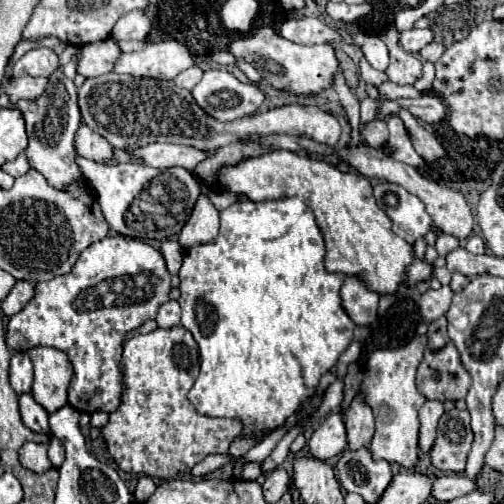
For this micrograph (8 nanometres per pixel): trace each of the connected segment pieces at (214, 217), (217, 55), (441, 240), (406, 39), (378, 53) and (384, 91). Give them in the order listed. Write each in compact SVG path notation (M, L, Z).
M199 195L193 213L179 233L181 247L191 247L203 241L213 241L219 231L219 211L207 195Z
M221 49L221 51L213 51L211 53L211 59L219 65L237 65L237 59L227 51L227 49Z
M439 235L437 237L437 243L435 243L435 249L437 249L437 253L439 255L447 255L447 253L451 253L453 249L457 249L459 247L459 239L457 237L453 237L453 235Z
M409 29L401 33L401 47L409 53L419 53L433 39L435 39L433 29Z
M355 33L353 41L355 41L355 45L359 45L363 49L365 59L371 63L371 67L375 67L379 71L387 69L387 65L389 65L389 53L387 53L385 43L379 37Z
M383 83L379 87L379 93L381 93L381 100L395 100L399 98L418 98L421 97L421 93L413 87L413 85L395 85L395 83Z

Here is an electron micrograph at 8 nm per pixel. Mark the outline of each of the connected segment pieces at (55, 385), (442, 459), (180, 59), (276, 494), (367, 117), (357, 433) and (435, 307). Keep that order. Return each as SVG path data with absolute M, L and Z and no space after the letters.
M35 347L29 351L35 377L31 395L47 411L55 413L67 405L67 387L71 381L71 363L67 355L53 347Z
M451 409L439 419L437 439L431 449L431 463L441 471L465 471L473 431L469 427L469 411Z
M175 39L147 43L143 51L123 53L115 65L115 73L127 73L135 77L175 79L181 71L195 65L193 55L183 43Z
M277 467L267 473L267 479L263 483L263 495L269 503L279 501L287 489L289 489L289 475L283 467Z
M367 97L365 101L361 101L361 123L359 123L359 131L363 131L363 127L367 123L375 121L375 101L371 97Z
M357 395L345 415L345 427L347 427L347 443L351 451L357 451L361 447L367 447L373 439L375 423L371 409L365 405L363 395Z
M443 285L443 287L437 289L437 291L433 291L433 289L425 291L425 293L421 295L421 301L419 301L419 311L421 311L423 321L425 321L425 323L431 323L431 321L435 321L437 317L445 315L445 313L449 311L451 299L453 299L453 291L451 291L447 285Z

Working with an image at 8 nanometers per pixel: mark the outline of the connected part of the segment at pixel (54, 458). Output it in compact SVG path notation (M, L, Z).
M51 437L51 443L49 443L49 459L51 459L53 467L61 467L61 463L65 459L65 449L61 447L61 441L57 437Z

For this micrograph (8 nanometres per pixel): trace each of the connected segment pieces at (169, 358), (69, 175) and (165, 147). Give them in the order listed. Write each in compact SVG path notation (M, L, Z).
M177 325L171 329L155 329L147 335L133 335L123 347L121 359L121 405L109 415L109 423L101 429L101 437L109 449L109 455L115 459L119 469L125 473L149 475L157 479L173 479L179 473L187 473L195 463L205 459L211 453L227 453L229 445L241 435L241 419L213 419L197 413L189 403L187 393L193 387L199 373L199 347L185 331Z
M63 65L53 71L49 77L49 87L41 95L41 99L21 99L15 103L23 111L25 123L27 123L27 135L29 135L29 147L25 149L25 155L29 159L31 169L39 171L49 185L57 189L67 189L69 185L81 181L85 185L85 177L81 167L77 167L77 151L73 147L73 135L77 133L77 127L81 125L81 111L77 105L77 89L73 79L63 75Z
M151 143L133 151L135 157L141 157L149 167L185 167L193 171L197 163L211 157L213 151L201 151L189 145L171 145L171 143Z

